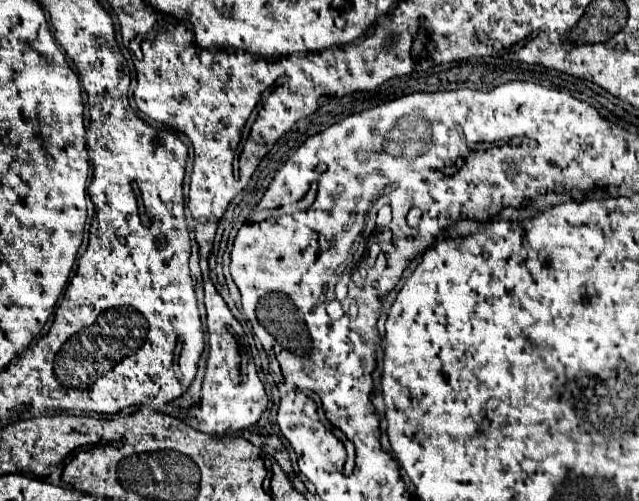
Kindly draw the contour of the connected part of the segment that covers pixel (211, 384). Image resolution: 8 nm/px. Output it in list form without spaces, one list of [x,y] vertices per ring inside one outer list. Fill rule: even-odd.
[[[206,275],[204,277],[204,291],[206,291],[206,297],[204,297],[204,303],[206,303],[206,311],[208,311],[208,333],[210,333],[210,355],[208,355],[208,365],[206,365],[206,375],[204,375],[204,385],[202,385],[202,399],[200,399],[200,409],[202,415],[202,421],[205,425],[204,431],[216,436],[223,436],[226,434],[234,434],[236,432],[243,431],[252,427],[252,425],[256,425],[258,421],[260,421],[260,417],[262,417],[262,413],[266,411],[266,405],[268,405],[268,397],[266,397],[266,391],[264,391],[264,385],[258,381],[258,375],[254,373],[254,369],[252,369],[252,373],[248,373],[248,379],[244,379],[242,377],[242,371],[240,371],[240,353],[238,353],[238,341],[236,341],[236,337],[234,337],[234,329],[240,329],[240,323],[236,321],[236,317],[232,315],[232,311],[228,309],[228,305],[224,303],[224,299],[218,295],[218,291],[216,291],[216,287],[212,285],[212,281],[210,281],[210,277]]]

